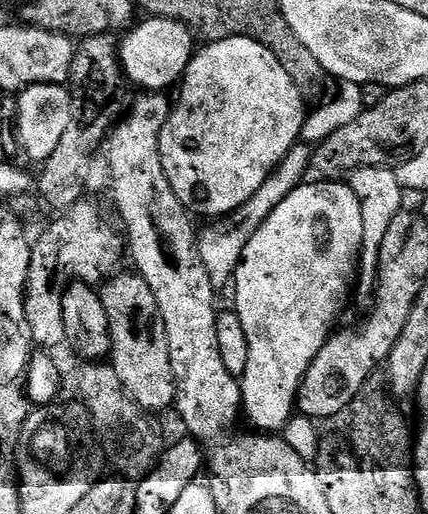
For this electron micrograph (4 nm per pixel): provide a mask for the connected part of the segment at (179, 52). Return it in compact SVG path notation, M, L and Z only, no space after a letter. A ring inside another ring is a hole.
M149 16L145 21L134 23L128 32L119 40L121 53L121 70L126 81L129 80L135 87L145 92L164 93L184 77L187 66L193 60L195 51L195 33L183 22L163 18L162 16Z

